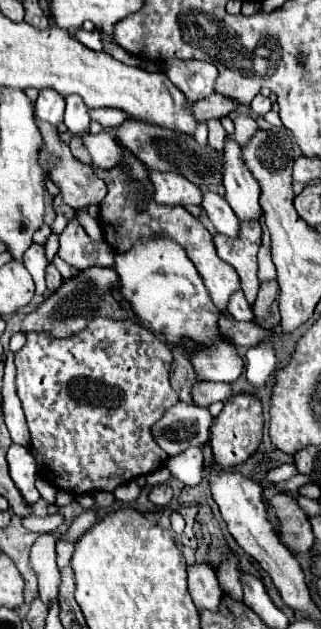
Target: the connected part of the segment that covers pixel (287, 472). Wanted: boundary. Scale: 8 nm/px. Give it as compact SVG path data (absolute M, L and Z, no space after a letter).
M281 464L281 466L275 466L269 472L265 472L265 478L269 482L283 482L283 480L289 480L295 474L297 474L295 464Z

